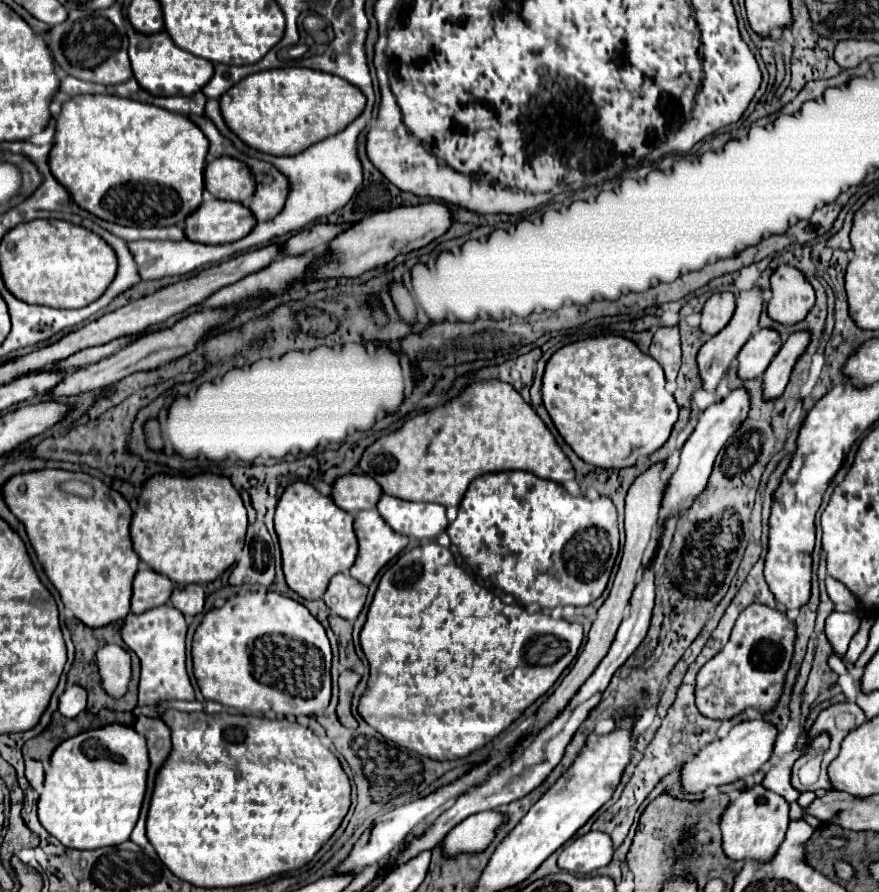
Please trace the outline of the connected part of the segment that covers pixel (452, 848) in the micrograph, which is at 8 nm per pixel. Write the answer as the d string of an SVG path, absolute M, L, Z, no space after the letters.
M478 812L462 820L456 828L448 832L442 844L444 858L456 858L460 854L480 854L484 852L496 836L496 830L506 822L502 812Z

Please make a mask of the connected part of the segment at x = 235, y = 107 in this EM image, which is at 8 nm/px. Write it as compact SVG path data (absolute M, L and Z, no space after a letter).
M282 67L256 72L240 80L224 98L220 110L226 124L252 148L274 154L292 156L308 146L342 132L352 124L366 106L362 90L342 78L305 67Z

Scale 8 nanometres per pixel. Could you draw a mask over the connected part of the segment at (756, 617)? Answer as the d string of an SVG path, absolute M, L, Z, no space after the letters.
M752 604L740 614L732 636L716 658L708 660L696 678L696 706L708 718L728 720L746 708L768 712L780 698L794 650L794 622L780 610Z

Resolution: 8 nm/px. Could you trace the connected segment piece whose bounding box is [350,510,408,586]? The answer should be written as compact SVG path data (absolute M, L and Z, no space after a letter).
M378 510L358 512L354 520L354 530L358 536L360 550L354 566L350 568L350 574L370 586L380 568L406 548L408 538L404 534L396 534L384 522Z

